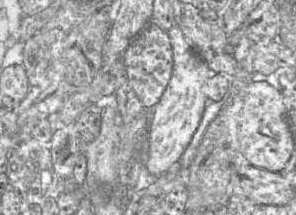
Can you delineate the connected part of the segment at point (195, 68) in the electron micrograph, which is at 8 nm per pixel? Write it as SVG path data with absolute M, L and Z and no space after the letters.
M178 25L168 35L173 50L173 70L170 81L159 102L152 110L148 131L148 152L145 167L157 178L179 163L203 116L208 99L205 85L213 74L207 63L195 52Z

